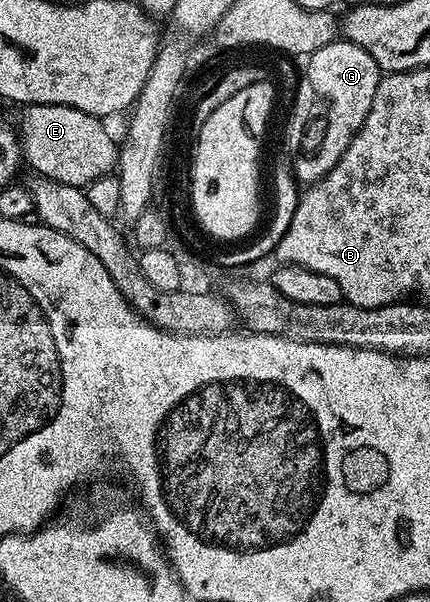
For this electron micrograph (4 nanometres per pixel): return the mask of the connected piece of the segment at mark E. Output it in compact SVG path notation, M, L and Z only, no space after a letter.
M32 106L22 107L23 115L19 118L17 133L22 157L36 171L36 175L51 178L61 184L86 188L98 178L106 178L117 166L117 142L111 139L111 134L106 130L104 119L94 118L89 112L81 112L77 108L68 106Z

